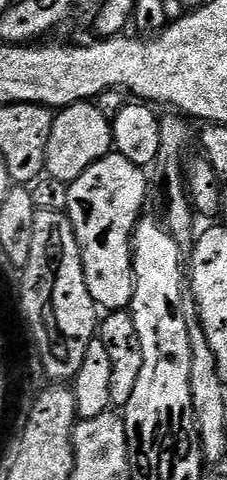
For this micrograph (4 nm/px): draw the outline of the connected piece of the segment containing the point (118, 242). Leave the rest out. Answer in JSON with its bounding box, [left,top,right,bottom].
[66,151,149,311]

